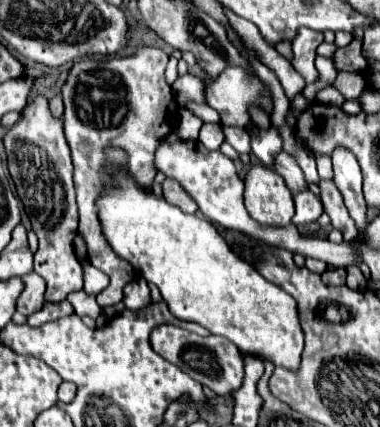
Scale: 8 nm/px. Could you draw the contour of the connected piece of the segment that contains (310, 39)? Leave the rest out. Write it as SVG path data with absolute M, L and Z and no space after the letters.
M308 28L298 30L298 36L292 40L292 50L294 50L292 66L302 74L306 84L312 84L318 80L314 58L316 58L316 48L322 40L324 40L322 32L314 32Z

